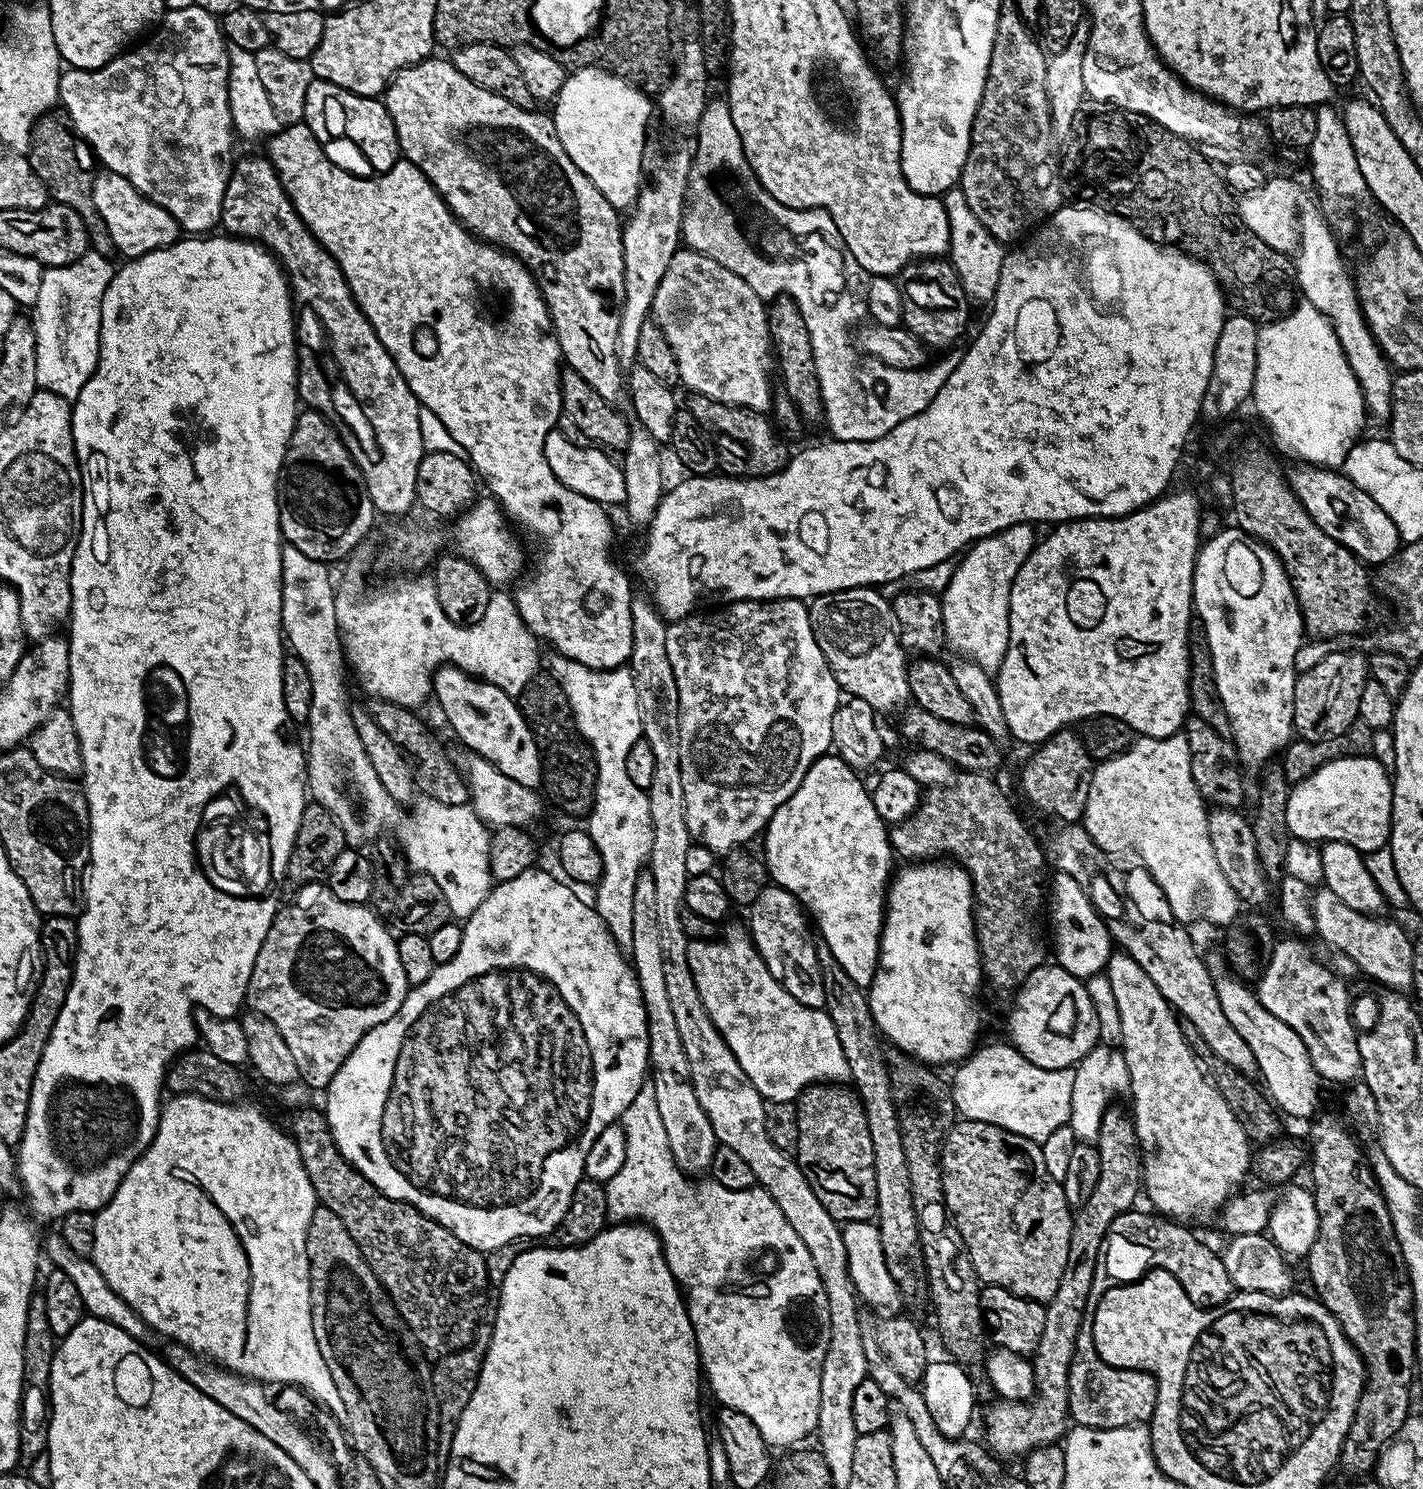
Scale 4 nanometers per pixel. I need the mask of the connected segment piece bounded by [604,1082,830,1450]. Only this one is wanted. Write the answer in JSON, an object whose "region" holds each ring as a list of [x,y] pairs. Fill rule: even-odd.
{"region":[[[646,1082],[640,1087],[634,1102],[630,1102],[630,1106],[626,1106],[626,1110],[618,1123],[624,1128],[625,1132],[625,1161],[622,1162],[622,1168],[618,1171],[618,1174],[615,1174],[604,1184],[609,1217],[616,1222],[639,1222],[651,1228],[659,1236],[664,1257],[670,1266],[670,1274],[674,1274],[677,1284],[682,1289],[684,1303],[688,1306],[688,1317],[696,1335],[696,1348],[700,1351],[700,1367],[706,1373],[707,1385],[709,1382],[713,1392],[721,1400],[719,1403],[725,1408],[733,1408],[736,1412],[746,1414],[746,1418],[750,1418],[750,1422],[754,1422],[754,1426],[758,1426],[758,1434],[762,1434],[762,1438],[773,1449],[784,1448],[783,1450],[788,1450],[799,1445],[796,1444],[799,1440],[804,1440],[807,1436],[811,1437],[816,1430],[818,1390],[822,1382],[822,1362],[826,1358],[826,1350],[830,1342],[830,1306],[826,1306],[826,1290],[822,1286],[822,1278],[818,1278],[818,1270],[814,1270],[814,1258],[810,1258],[810,1250],[806,1250],[806,1246],[802,1246],[802,1238],[798,1238],[798,1234],[794,1234],[794,1226],[790,1226],[790,1222],[786,1222],[782,1210],[778,1210],[774,1198],[770,1198],[770,1194],[764,1188],[757,1186],[746,1190],[726,1190],[726,1186],[722,1186],[711,1178],[704,1178],[705,1180],[701,1184],[695,1184],[692,1181],[695,1179],[689,1178],[676,1165],[670,1152],[670,1142],[666,1140],[666,1129],[662,1126],[662,1118],[658,1114],[658,1102],[654,1099],[652,1083]],[[748,1232],[752,1234],[754,1248],[756,1248],[756,1254],[758,1254],[758,1262],[756,1262],[756,1268],[754,1268],[756,1276],[752,1276],[754,1286],[756,1286],[756,1294],[754,1296],[746,1294],[746,1296],[730,1298],[730,1292],[728,1292],[728,1288],[722,1280],[722,1272],[728,1272],[728,1266],[730,1266],[734,1252],[728,1250],[726,1244],[730,1244],[730,1240],[732,1240],[732,1244],[736,1244],[736,1248],[742,1248],[746,1244]],[[764,1264],[784,1264],[784,1266],[788,1266],[788,1270],[766,1270]]]}

